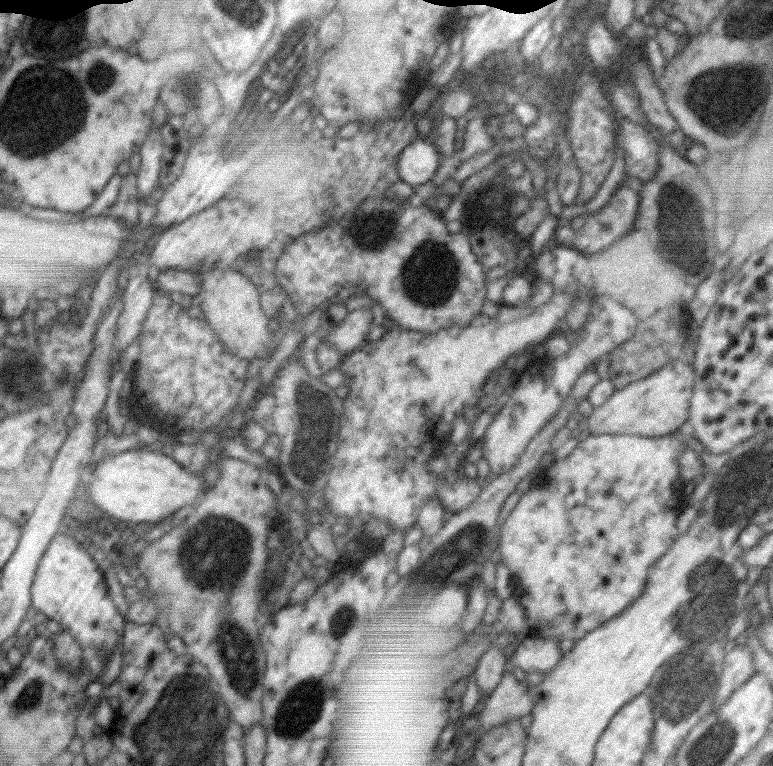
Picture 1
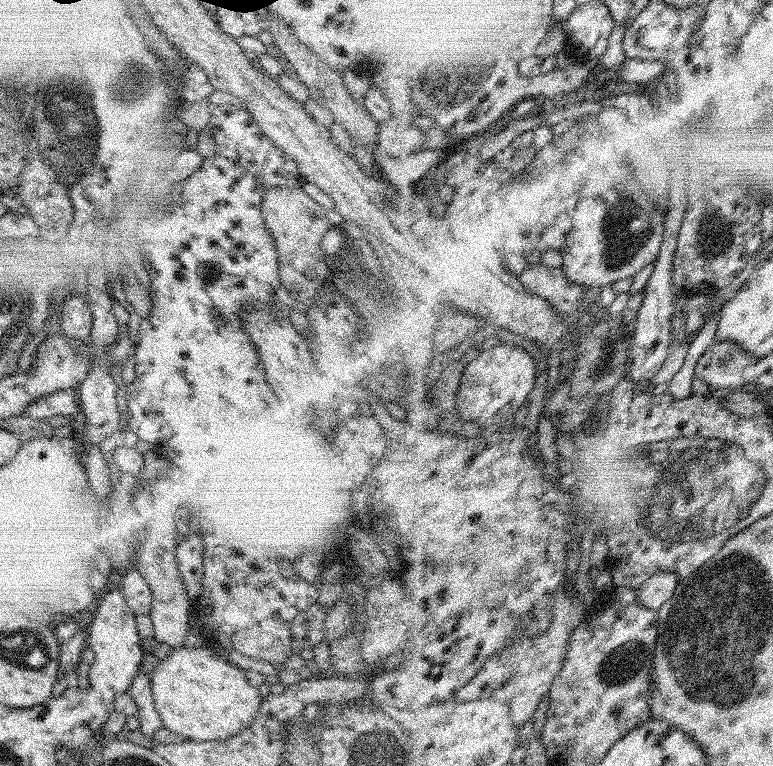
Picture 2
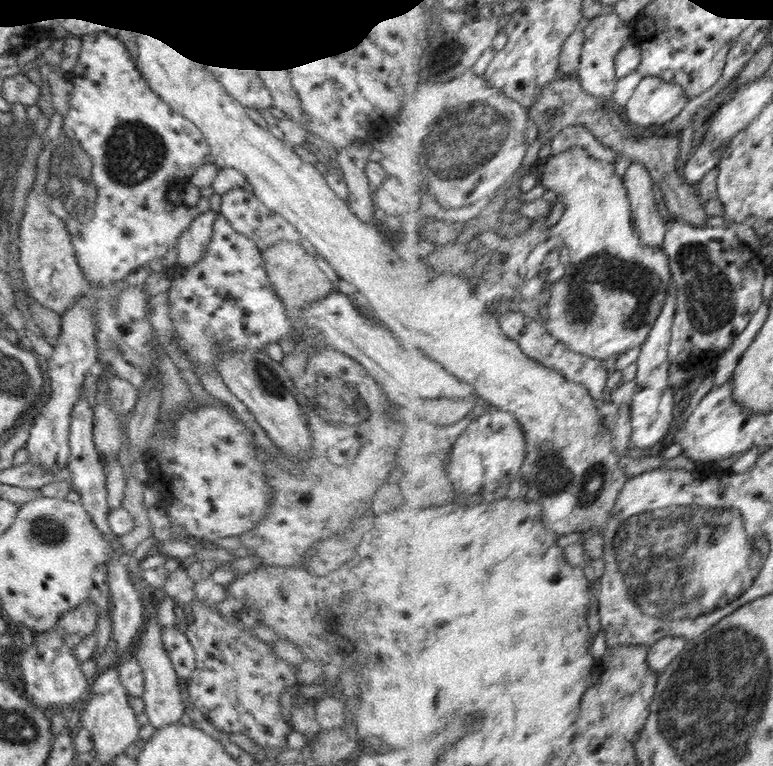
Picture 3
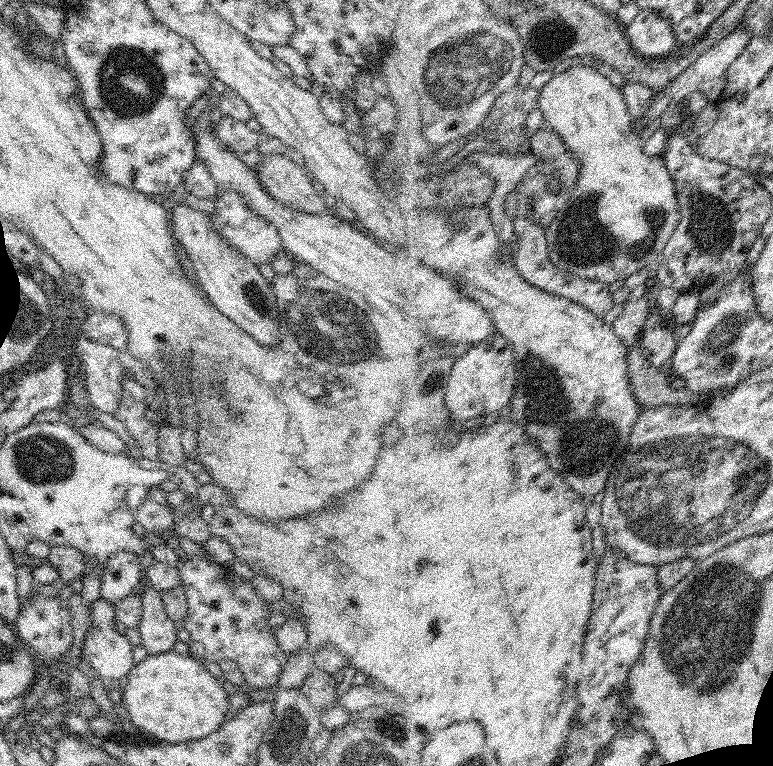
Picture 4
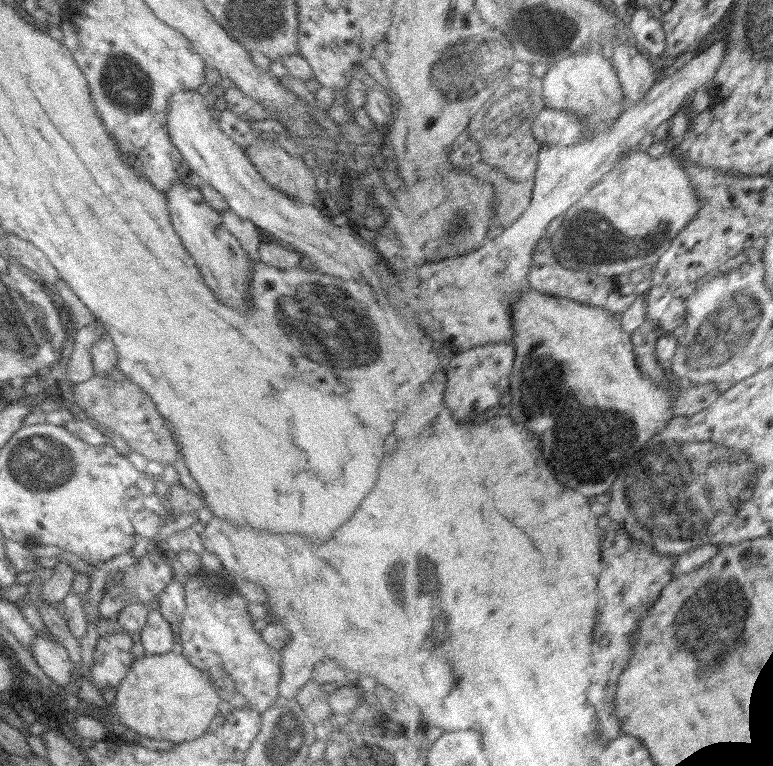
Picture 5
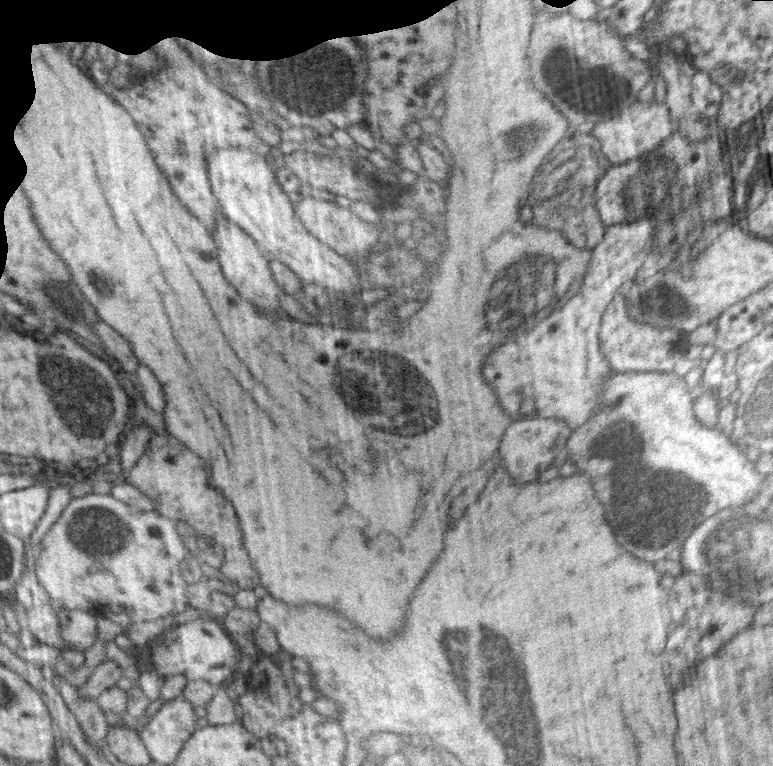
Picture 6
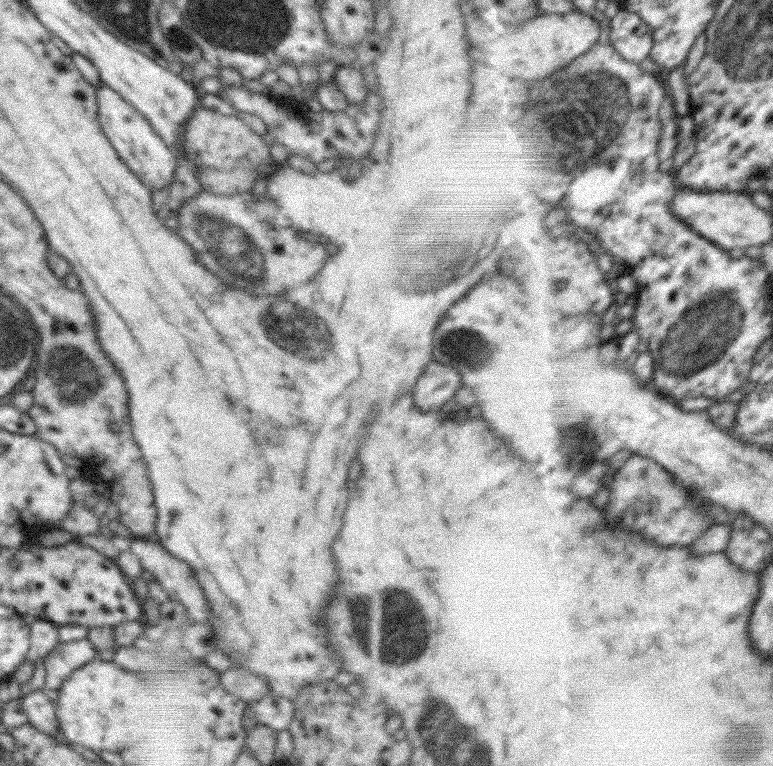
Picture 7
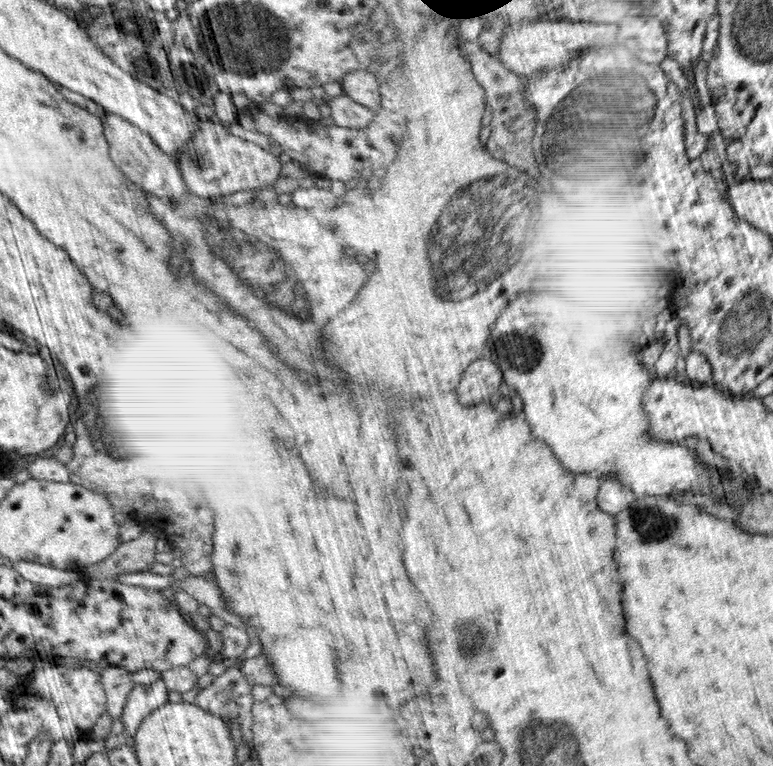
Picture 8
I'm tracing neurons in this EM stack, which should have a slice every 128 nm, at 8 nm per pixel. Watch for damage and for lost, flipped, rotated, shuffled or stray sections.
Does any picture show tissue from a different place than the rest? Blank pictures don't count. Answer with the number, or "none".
1

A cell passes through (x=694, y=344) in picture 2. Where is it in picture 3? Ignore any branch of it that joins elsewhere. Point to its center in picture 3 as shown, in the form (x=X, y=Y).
(x=732, y=359)

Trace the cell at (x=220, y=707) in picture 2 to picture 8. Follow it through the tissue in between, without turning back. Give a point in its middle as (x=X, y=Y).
(x=180, y=747)

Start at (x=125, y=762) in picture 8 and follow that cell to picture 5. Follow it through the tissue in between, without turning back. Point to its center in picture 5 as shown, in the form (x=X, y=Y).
(x=50, y=655)

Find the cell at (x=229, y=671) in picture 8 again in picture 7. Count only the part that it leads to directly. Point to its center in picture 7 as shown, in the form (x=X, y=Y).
(x=129, y=659)

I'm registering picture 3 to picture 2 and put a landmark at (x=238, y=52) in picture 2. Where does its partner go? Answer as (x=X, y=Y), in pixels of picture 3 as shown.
(x=243, y=120)

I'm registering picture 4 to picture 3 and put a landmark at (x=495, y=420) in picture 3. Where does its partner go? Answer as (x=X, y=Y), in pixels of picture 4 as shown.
(x=494, y=349)

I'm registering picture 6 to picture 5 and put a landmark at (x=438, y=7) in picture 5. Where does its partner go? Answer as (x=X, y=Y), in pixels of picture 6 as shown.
(x=496, y=73)

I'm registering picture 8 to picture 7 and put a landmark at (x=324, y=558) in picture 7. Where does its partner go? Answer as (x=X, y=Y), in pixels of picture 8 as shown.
(x=389, y=572)

